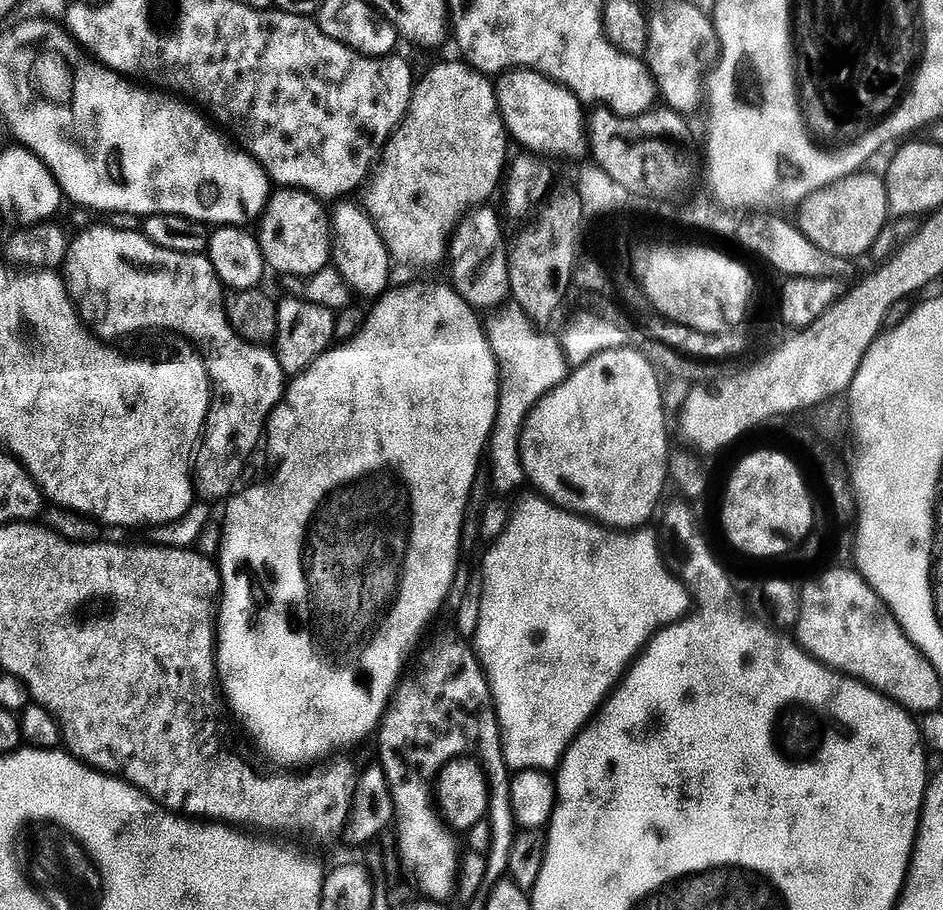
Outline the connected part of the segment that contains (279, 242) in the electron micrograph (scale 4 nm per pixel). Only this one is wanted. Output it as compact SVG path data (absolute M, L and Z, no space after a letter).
M276 190L271 193L268 206L259 221L258 239L264 255L264 263L276 272L285 272L288 278L307 278L329 267L334 256L334 233L329 213L324 213L325 205L315 196L299 190Z

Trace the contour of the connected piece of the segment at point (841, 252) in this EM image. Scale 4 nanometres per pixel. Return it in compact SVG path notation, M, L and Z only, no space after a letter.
M864 175L848 176L836 184L828 185L810 194L799 205L798 229L814 246L828 252L829 257L844 261L866 255L890 221L887 183L879 175Z

